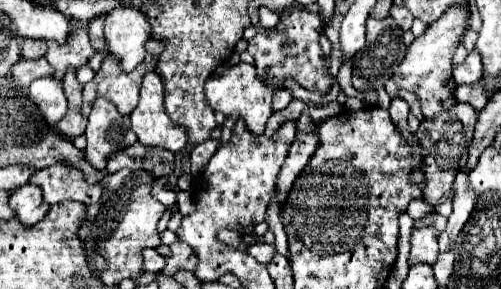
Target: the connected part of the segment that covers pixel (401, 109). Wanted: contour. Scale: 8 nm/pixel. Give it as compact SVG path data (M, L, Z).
M392 99L388 111L392 115L392 123L398 127L398 131L402 135L406 135L406 141L410 143L410 147L418 147L414 133L410 133L410 129L408 129L408 113L410 113L408 103L404 99Z

